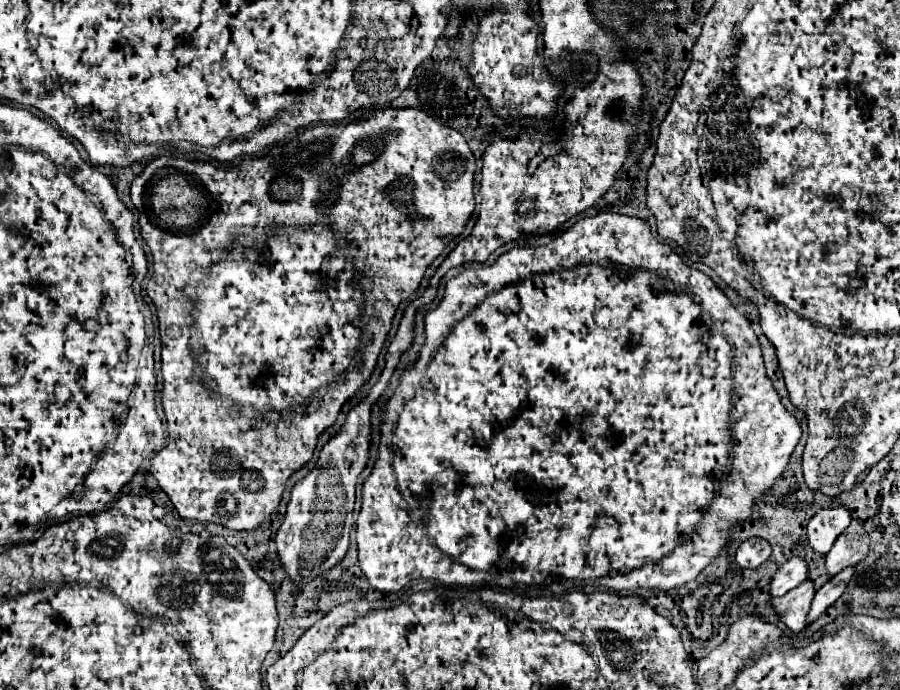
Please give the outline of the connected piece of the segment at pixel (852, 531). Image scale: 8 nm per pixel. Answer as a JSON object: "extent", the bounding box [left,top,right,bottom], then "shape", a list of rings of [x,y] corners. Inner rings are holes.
{"extent":[826,519,870,575],"shape":[[[852,519],[850,527],[842,531],[832,545],[832,551],[826,555],[826,569],[830,575],[840,573],[848,565],[860,563],[870,551],[870,535],[864,531],[864,525]]]}

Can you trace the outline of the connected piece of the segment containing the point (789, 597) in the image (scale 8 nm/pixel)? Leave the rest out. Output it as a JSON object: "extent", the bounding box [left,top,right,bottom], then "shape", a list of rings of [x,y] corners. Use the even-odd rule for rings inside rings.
{"extent":[772,579,816,631],"shape":[[[806,579],[786,595],[772,599],[772,605],[792,631],[802,631],[806,627],[806,615],[810,611],[814,595],[816,595],[814,583]]]}

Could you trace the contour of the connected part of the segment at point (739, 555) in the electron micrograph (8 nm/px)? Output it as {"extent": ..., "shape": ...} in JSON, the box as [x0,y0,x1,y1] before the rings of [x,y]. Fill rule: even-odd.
{"extent":[736,539,772,569],"shape":[[[750,539],[740,543],[736,551],[736,563],[740,567],[748,569],[758,569],[762,563],[766,563],[772,555],[772,549],[768,549],[768,541],[762,539]]]}

